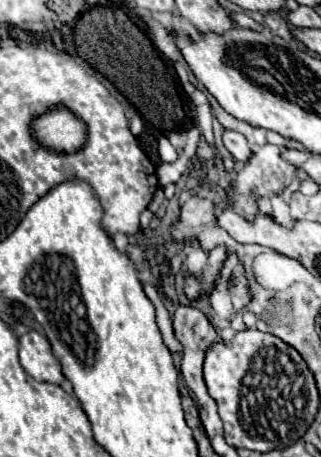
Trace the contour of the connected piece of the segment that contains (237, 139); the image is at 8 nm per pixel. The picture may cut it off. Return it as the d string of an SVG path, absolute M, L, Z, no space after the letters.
M224 129L222 131L222 141L226 145L226 149L232 153L232 157L236 161L246 161L250 157L250 151L248 151L248 143L244 139L244 135L236 133L236 131L228 131Z

